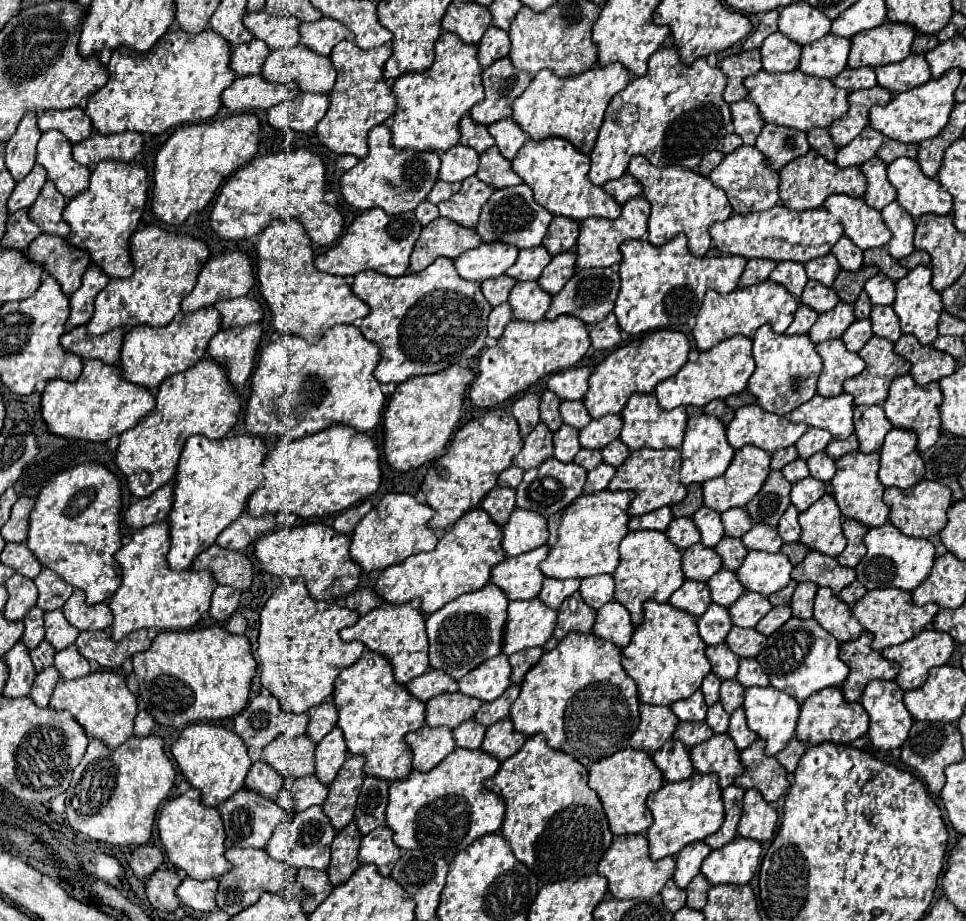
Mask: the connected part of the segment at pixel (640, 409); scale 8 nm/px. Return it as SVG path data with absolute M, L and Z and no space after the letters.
M633 394L625 408L621 410L623 418L623 428L619 440L633 452L641 448L675 448L679 450L683 434L685 434L685 424L687 424L687 412L685 406L673 408L673 410L663 410L659 408L657 400L653 394Z

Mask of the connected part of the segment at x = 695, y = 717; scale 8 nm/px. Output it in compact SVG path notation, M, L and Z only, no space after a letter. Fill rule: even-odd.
M697 690L693 696L689 696L687 700L679 700L671 706L671 710L675 712L675 716L681 722L701 722L705 720L707 714L707 704L701 696L701 690Z

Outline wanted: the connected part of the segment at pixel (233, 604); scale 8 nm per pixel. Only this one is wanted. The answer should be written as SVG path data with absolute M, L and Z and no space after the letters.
M217 586L211 598L211 608L209 608L209 616L217 622L225 622L239 606L239 592L233 592L233 588L225 588L225 586Z

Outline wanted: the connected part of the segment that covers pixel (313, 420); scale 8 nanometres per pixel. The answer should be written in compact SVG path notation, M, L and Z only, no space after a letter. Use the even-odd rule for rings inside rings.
M333 326L319 344L307 344L299 336L283 336L281 340L265 346L259 354L257 368L251 376L251 396L245 408L245 430L249 434L277 434L289 438L303 438L317 434L333 424L353 426L359 432L375 428L381 420L385 396L381 384L373 378L379 360L379 350L373 342L365 340L357 326ZM317 408L317 414L311 410Z

